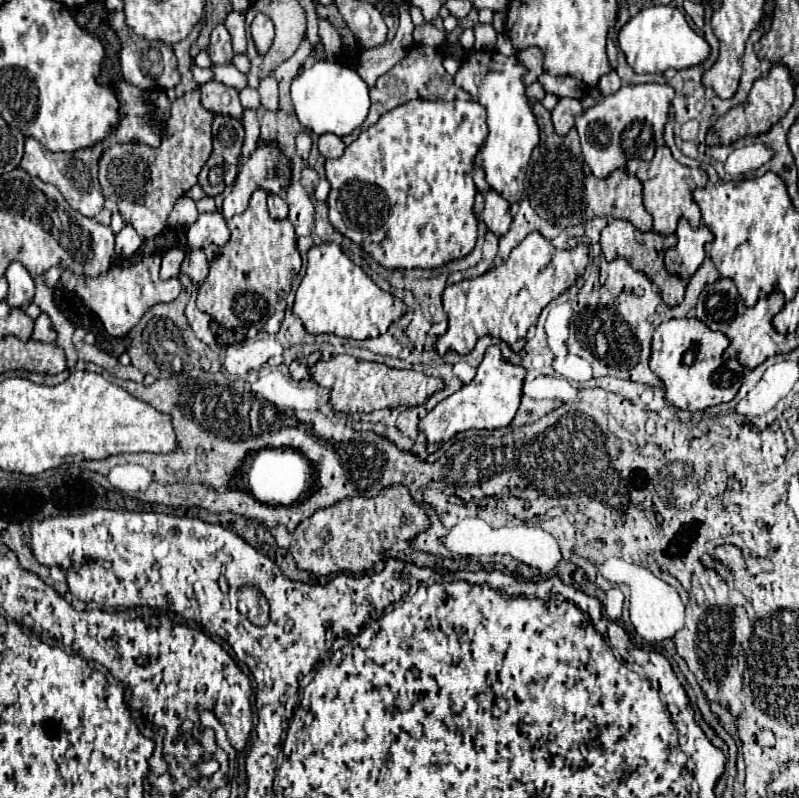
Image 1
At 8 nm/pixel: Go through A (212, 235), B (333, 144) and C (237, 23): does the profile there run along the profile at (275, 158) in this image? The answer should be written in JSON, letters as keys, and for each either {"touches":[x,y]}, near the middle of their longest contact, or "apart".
{"A":{"touches":[223,216]},"B":"apart","C":"apart"}

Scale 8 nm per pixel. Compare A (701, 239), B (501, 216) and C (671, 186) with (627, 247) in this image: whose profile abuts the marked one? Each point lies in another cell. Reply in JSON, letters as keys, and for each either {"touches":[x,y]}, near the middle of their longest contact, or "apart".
{"A":{"touches":[664,260]},"B":"apart","C":{"touches":[661,233]}}

